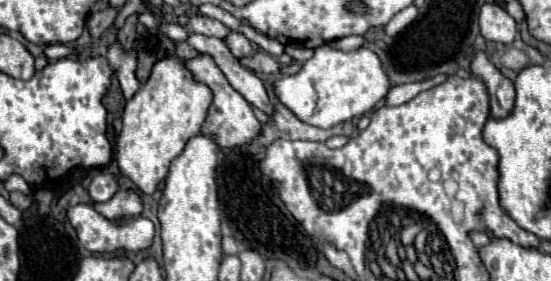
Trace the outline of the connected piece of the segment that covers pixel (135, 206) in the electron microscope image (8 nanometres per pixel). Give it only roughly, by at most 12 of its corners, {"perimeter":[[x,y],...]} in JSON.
{"perimeter":[[119,190],[95,210],[109,220],[139,216],[141,196]]}

